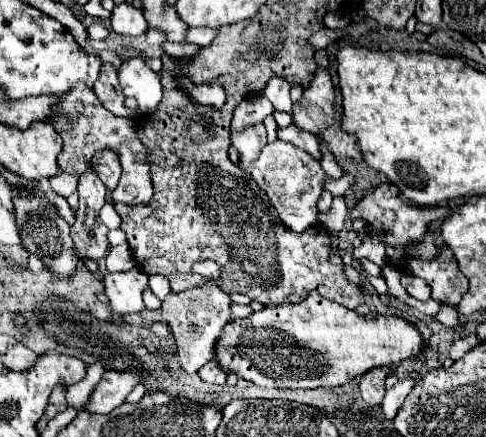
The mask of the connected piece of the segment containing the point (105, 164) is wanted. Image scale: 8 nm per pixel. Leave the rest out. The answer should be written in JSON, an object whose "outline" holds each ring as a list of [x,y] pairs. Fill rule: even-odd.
{"outline":[[[102,149],[92,157],[90,163],[92,171],[100,177],[100,181],[108,187],[108,189],[116,189],[118,179],[122,175],[122,167],[120,167],[120,159],[112,149]]]}

